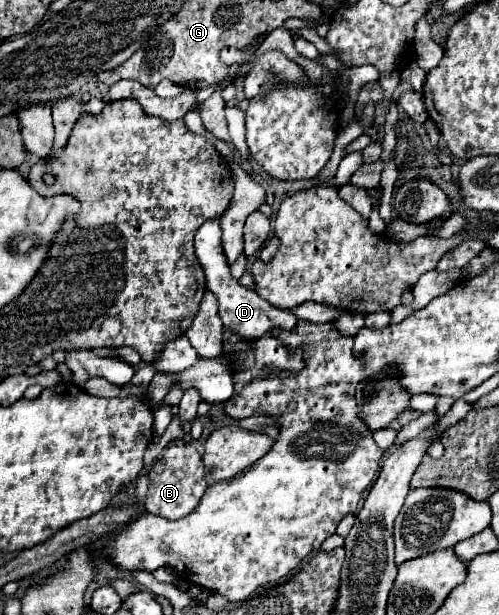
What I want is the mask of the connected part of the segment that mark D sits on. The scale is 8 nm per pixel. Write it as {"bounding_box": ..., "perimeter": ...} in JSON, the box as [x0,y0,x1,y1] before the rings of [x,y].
{"bounding_box":[195,217,297,339],"perimeter":[[[213,217],[199,227],[199,231],[195,235],[195,255],[205,271],[209,291],[213,291],[219,299],[221,321],[231,333],[243,335],[247,339],[257,339],[257,337],[263,337],[271,327],[289,329],[297,323],[297,317],[291,311],[283,311],[283,309],[273,307],[271,303],[265,303],[265,299],[261,299],[253,289],[243,287],[239,281],[235,281],[231,277],[229,265],[225,263],[225,255],[221,251],[221,221],[219,221],[219,217]]]}

